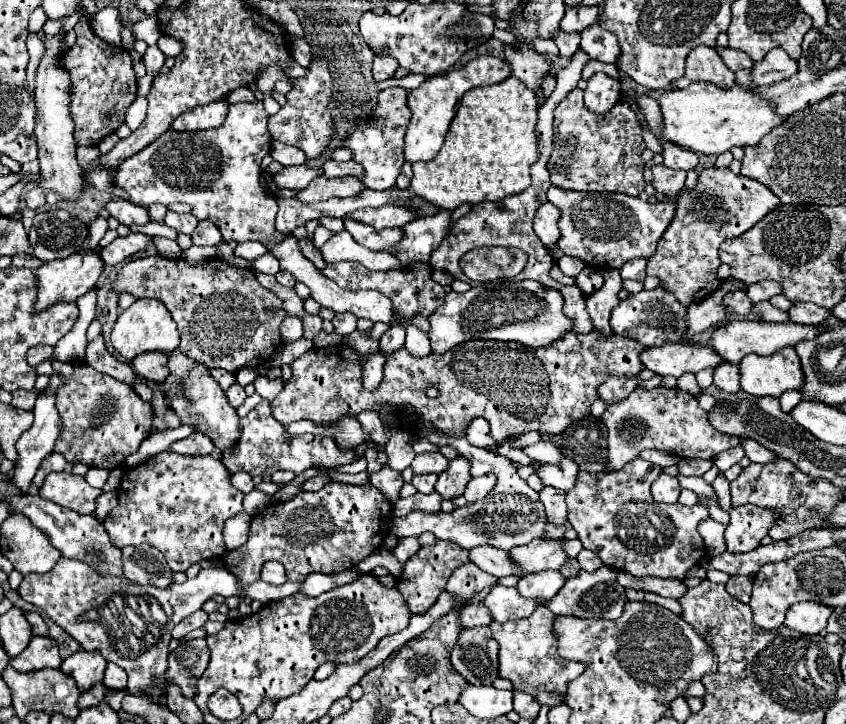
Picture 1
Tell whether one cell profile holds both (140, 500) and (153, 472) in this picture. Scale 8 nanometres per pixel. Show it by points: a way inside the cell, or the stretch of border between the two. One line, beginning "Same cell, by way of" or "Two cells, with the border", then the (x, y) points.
Same cell, by way of (148, 496)

